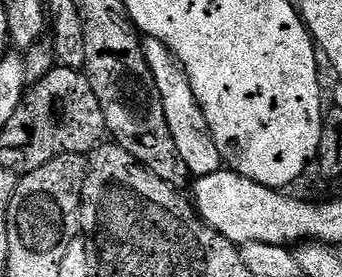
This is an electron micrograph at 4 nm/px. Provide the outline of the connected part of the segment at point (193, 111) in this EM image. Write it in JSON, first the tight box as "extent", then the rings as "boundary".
{"extent":[143,38,222,177],"boundary":[[[151,38],[143,41],[144,57],[150,66],[150,74],[160,91],[162,110],[166,110],[166,126],[170,126],[170,138],[174,138],[174,146],[193,177],[209,176],[221,171],[222,161],[218,142],[214,142],[214,134],[210,134],[210,126],[206,122],[206,114],[202,114],[202,106],[190,86],[190,78],[186,70],[178,62],[178,58],[162,42]]]}

